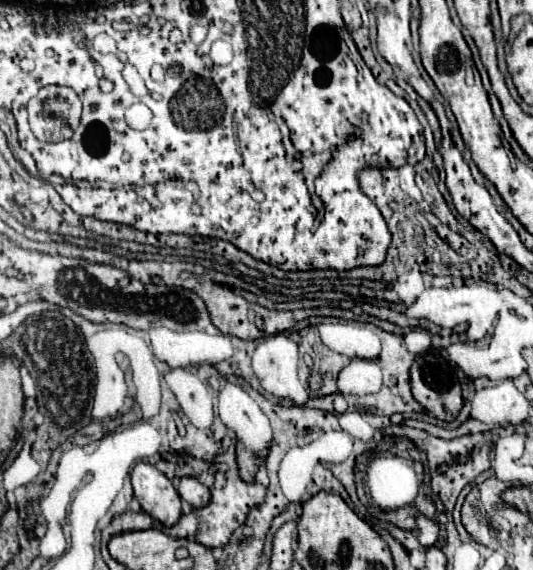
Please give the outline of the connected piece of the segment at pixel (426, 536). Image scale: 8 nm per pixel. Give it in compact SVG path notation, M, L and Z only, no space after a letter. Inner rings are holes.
M423 515L417 517L417 525L413 529L413 535L419 539L419 543L427 549L427 547L433 547L437 543L437 537L439 537L439 525Z

